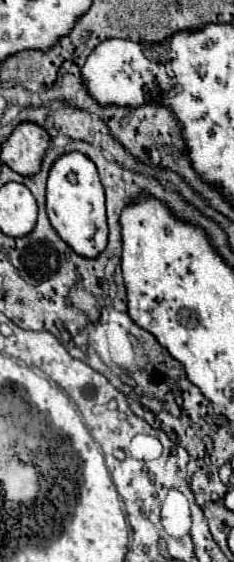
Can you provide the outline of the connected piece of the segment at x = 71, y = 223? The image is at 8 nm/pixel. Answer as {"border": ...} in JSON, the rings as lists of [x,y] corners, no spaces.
{"border":[[[81,153],[61,155],[47,179],[47,215],[57,235],[81,257],[95,259],[107,245],[105,193],[95,163]]]}

